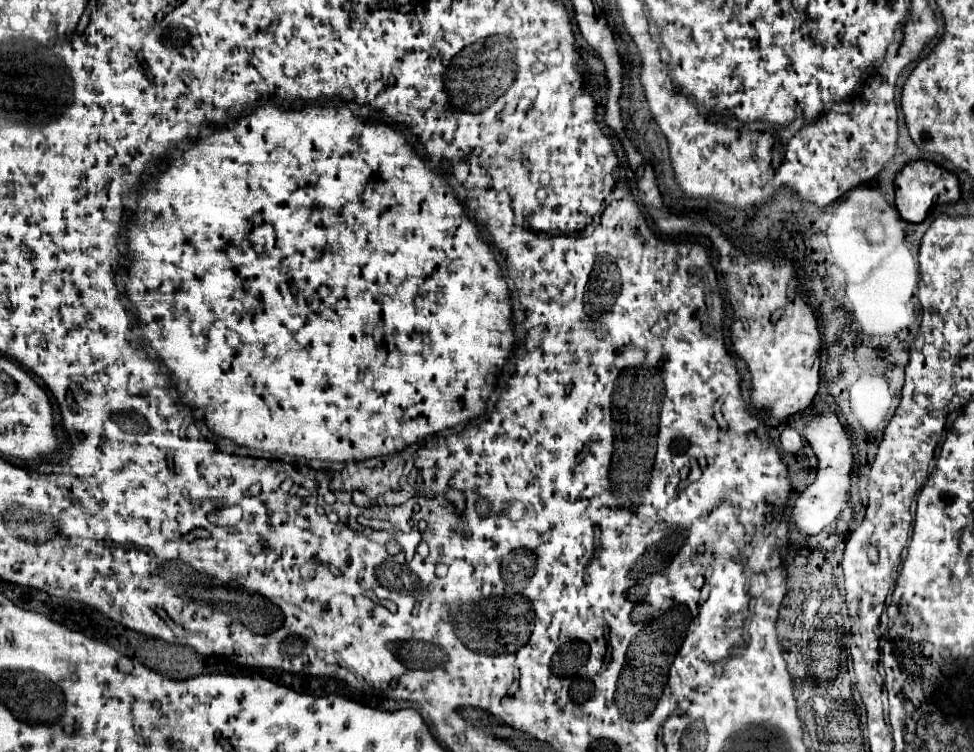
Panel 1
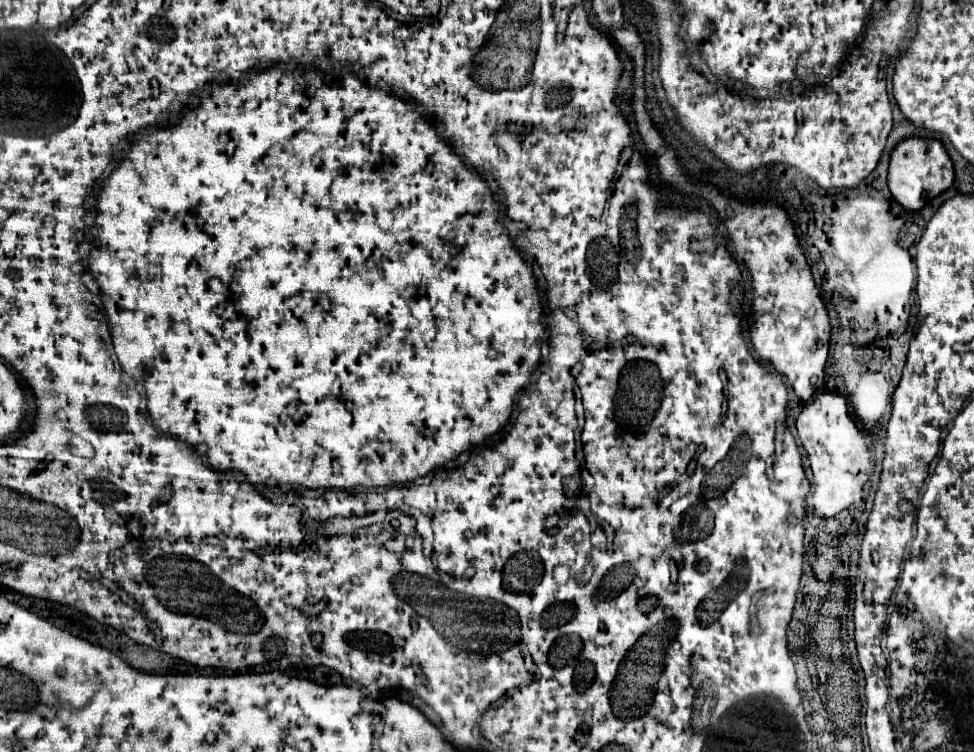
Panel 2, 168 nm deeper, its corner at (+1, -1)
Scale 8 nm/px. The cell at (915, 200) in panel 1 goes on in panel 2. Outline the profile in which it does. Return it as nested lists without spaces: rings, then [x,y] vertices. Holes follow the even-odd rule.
[[[909,136],[901,140],[891,152],[889,176],[887,176],[889,190],[893,198],[907,210],[921,210],[925,206],[925,192],[927,192],[927,198],[933,198],[941,194],[943,190],[947,190],[953,184],[954,179],[953,164],[941,140]]]

